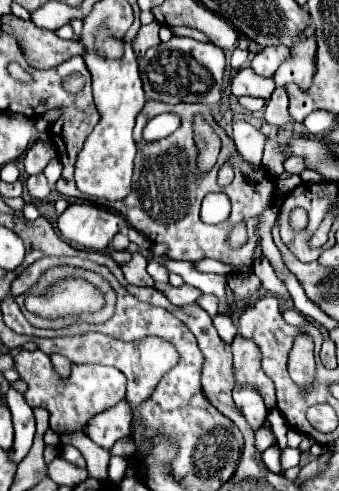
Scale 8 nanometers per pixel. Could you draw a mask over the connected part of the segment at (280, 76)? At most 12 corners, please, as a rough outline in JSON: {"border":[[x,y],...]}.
{"border":[[307,28],[293,56],[275,72],[277,86],[307,90],[315,74],[317,44]]}

